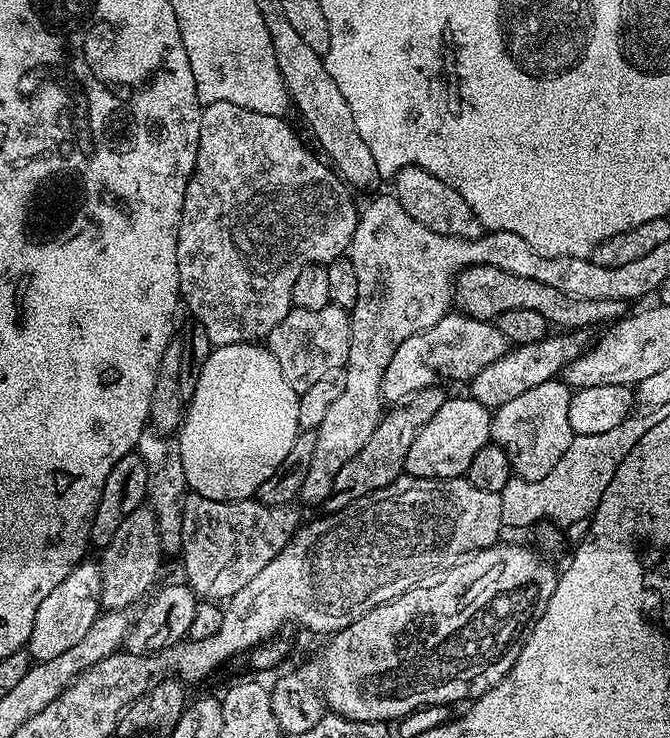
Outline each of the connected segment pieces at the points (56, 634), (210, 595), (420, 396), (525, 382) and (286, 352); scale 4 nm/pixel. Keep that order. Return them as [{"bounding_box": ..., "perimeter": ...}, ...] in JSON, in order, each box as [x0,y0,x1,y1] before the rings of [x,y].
[{"bounding_box":[26,560,101,663],"perimeter":[[[83,560],[50,592],[49,597],[38,606],[26,645],[29,657],[35,663],[51,660],[82,640],[101,613],[101,590],[99,565],[95,561]]]},{"bounding_box":[178,494,302,602],"perimeter":[[[195,494],[185,495],[178,512],[178,527],[182,530],[188,587],[208,602],[224,602],[238,594],[296,535],[302,519],[294,509],[292,506],[269,508],[256,498],[211,500]]]},{"bounding_box":[323,386,446,513],"perimeter":[[[433,386],[418,390],[403,402],[389,407],[381,415],[374,434],[370,434],[370,442],[366,442],[366,446],[362,446],[362,450],[358,450],[358,454],[354,454],[354,458],[350,458],[350,462],[346,462],[342,470],[338,470],[338,478],[334,478],[332,492],[323,502],[323,511],[329,513],[342,510],[350,502],[374,490],[382,490],[390,486],[390,482],[397,480],[404,472],[406,454],[410,454],[410,445],[414,442],[414,438],[418,438],[422,426],[426,426],[426,422],[430,422],[430,418],[438,414],[445,399],[446,393],[440,386]]]},{"bounding_box":[470,330,589,410],"perimeter":[[[572,330],[567,334],[550,334],[542,342],[509,347],[502,358],[490,362],[490,366],[486,366],[478,375],[472,377],[470,381],[472,399],[489,410],[495,410],[506,406],[506,402],[511,402],[513,398],[518,398],[518,394],[534,390],[534,386],[542,386],[542,382],[557,379],[563,373],[564,367],[589,347],[588,336],[587,331]]]},{"bounding_box":[266,303,352,394],"perimeter":[[[330,303],[320,310],[306,310],[293,306],[274,326],[274,330],[266,337],[266,347],[282,366],[282,374],[286,382],[297,394],[306,391],[318,378],[336,374],[348,363],[350,338],[352,337],[352,317],[349,309],[339,308]]]}]

